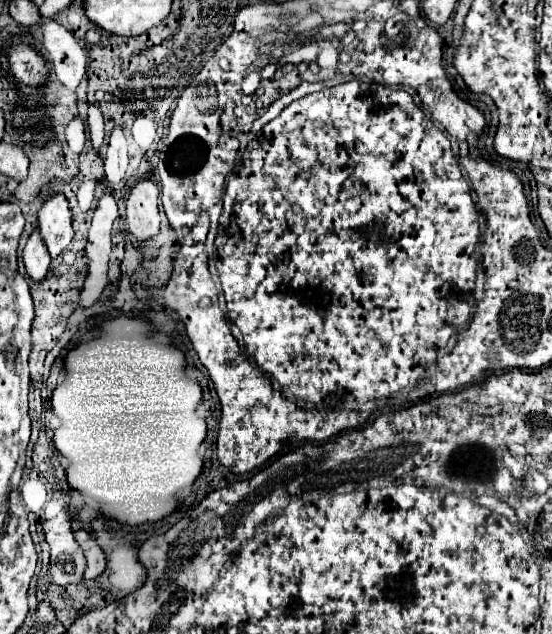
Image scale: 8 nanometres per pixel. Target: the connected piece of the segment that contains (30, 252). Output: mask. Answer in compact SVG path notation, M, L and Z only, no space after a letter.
M37 229L33 231L33 235L29 237L29 241L23 249L23 263L25 263L27 275L35 283L45 281L45 277L49 273L49 267L51 267L51 257L49 257L49 253L45 253L45 245L43 245Z

